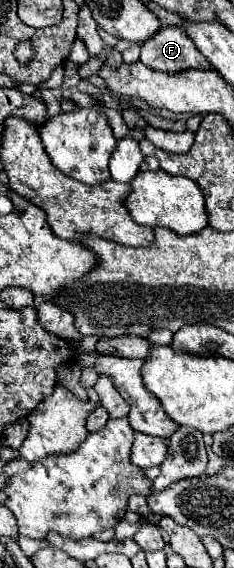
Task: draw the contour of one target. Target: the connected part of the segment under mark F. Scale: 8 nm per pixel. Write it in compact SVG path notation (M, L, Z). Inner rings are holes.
M160 27L148 41L144 41L140 61L162 73L182 73L188 69L212 67L180 27Z

